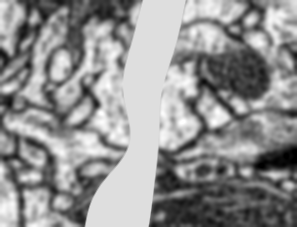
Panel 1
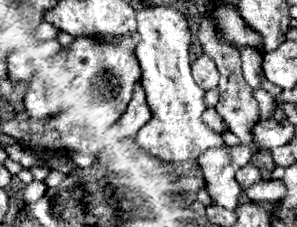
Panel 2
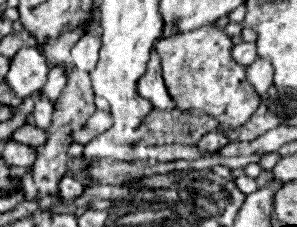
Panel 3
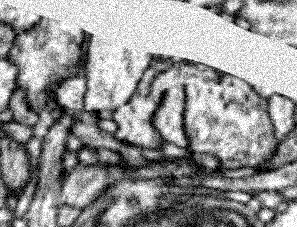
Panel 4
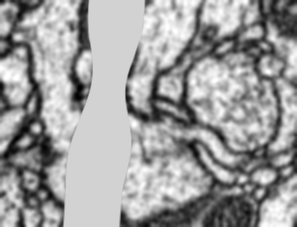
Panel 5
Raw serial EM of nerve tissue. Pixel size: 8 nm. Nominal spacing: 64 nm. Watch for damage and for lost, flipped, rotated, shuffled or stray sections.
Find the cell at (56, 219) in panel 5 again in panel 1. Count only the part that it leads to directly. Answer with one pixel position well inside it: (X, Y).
(59, 202)

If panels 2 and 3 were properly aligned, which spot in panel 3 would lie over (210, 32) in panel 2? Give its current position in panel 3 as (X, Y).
(82, 10)

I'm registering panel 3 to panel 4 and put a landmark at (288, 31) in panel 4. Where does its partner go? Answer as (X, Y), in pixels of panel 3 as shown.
(289, 40)

